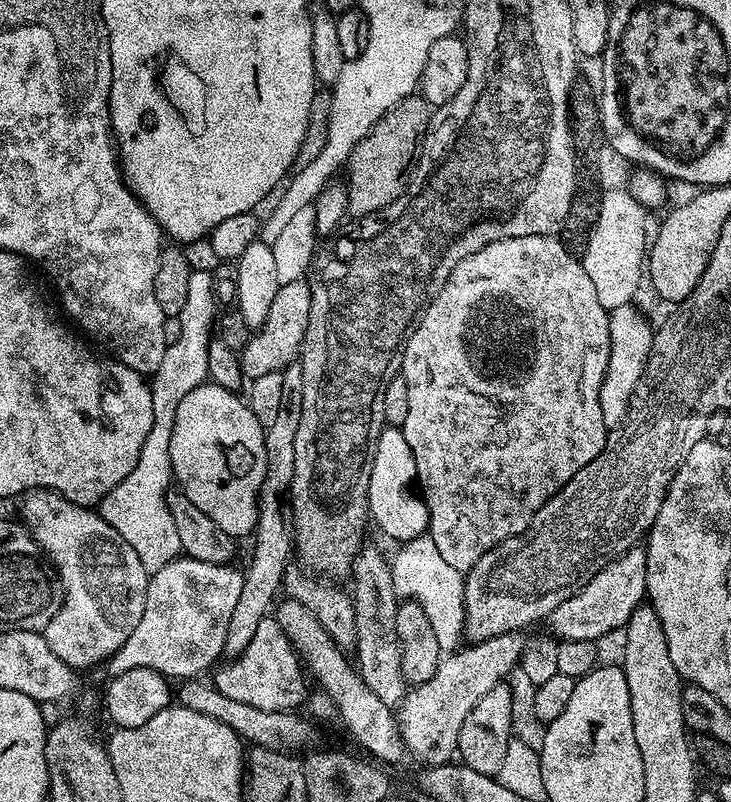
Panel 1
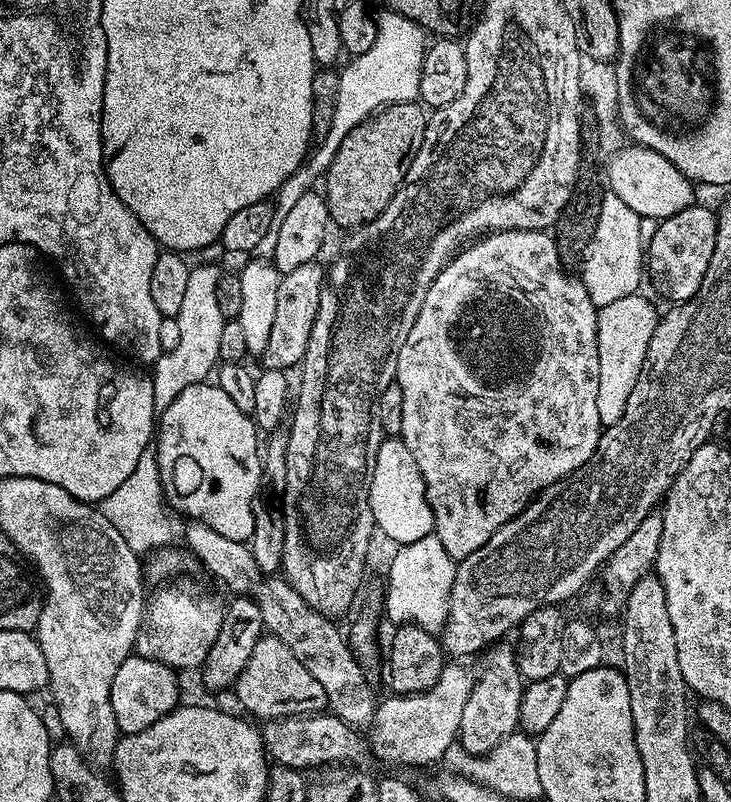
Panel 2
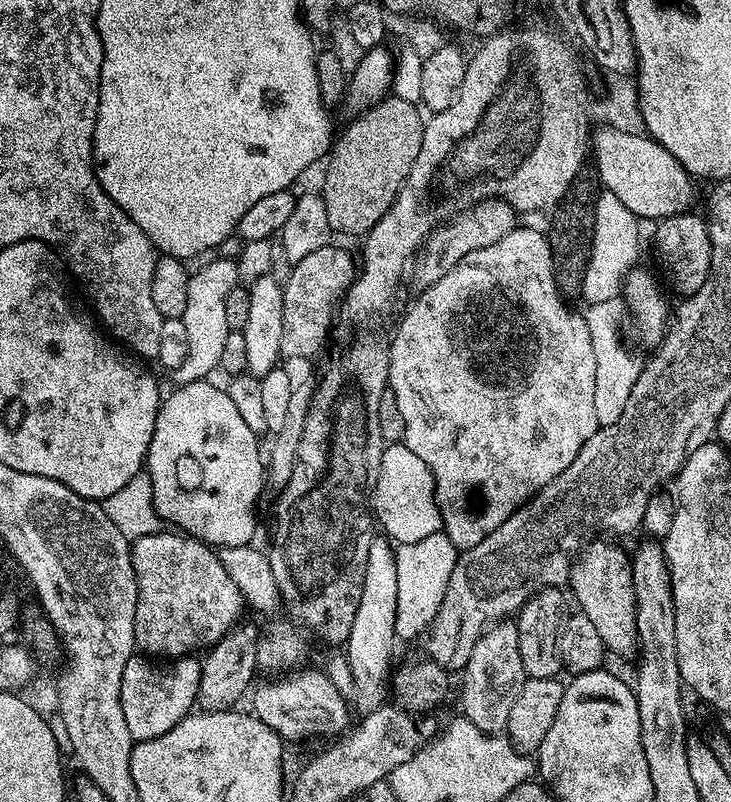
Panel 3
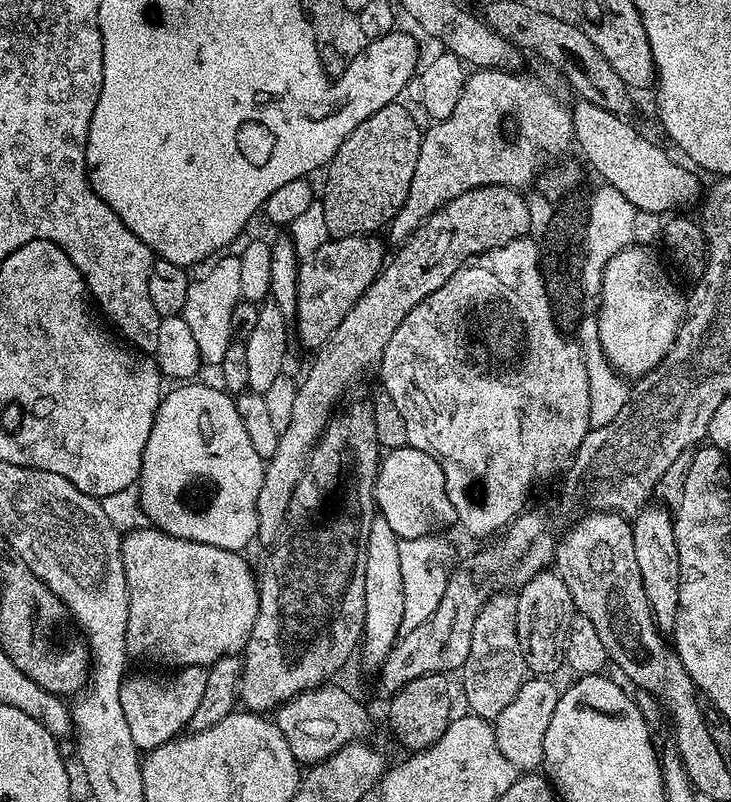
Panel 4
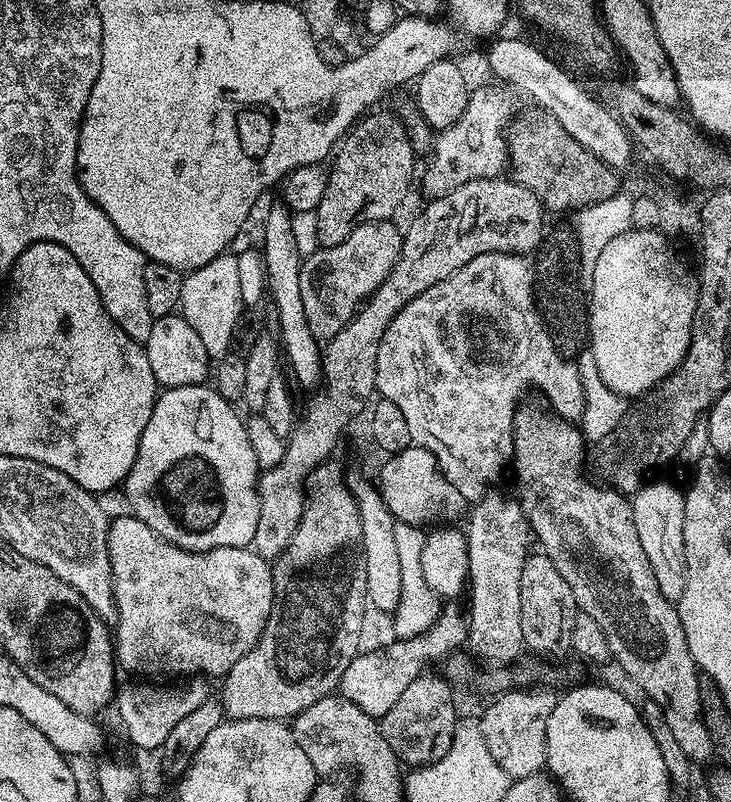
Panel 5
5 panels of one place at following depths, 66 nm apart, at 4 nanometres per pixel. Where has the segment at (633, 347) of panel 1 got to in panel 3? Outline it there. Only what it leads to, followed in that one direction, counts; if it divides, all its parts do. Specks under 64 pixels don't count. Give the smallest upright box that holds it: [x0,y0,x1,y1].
[583,295,643,425]

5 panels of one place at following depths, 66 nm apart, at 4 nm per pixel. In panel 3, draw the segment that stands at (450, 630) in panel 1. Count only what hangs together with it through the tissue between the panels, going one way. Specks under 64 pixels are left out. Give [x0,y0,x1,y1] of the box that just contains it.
[395,530,458,641]

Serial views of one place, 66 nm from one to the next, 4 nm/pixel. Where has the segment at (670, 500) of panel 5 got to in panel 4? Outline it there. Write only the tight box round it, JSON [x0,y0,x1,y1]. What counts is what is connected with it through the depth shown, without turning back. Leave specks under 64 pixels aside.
[631,506,680,634]

